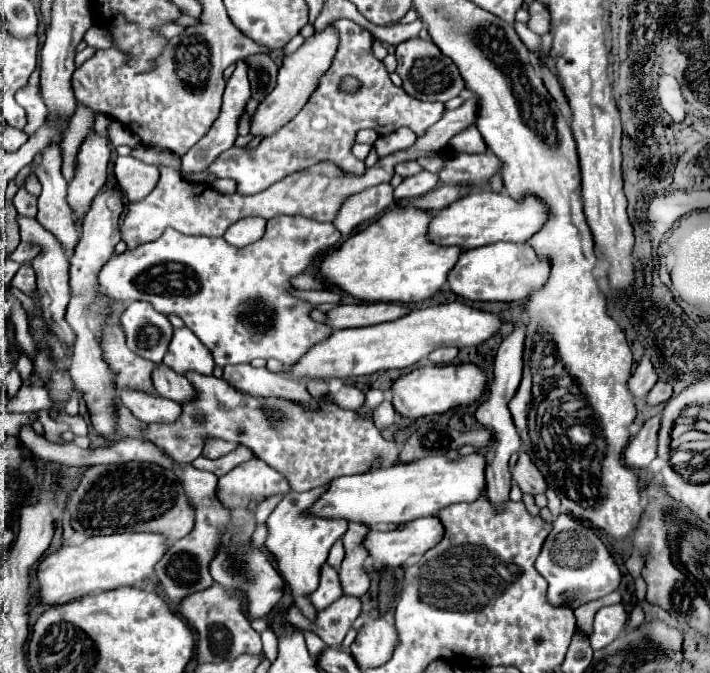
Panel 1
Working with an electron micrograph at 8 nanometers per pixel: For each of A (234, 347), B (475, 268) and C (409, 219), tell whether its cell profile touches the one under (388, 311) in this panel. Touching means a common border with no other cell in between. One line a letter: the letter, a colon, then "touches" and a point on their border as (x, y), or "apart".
A: touches (329, 325)
B: apart
C: touches (387, 301)

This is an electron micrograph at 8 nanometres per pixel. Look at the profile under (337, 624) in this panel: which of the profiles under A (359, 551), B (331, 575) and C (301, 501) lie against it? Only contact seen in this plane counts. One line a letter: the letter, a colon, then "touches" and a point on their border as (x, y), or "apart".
A: touches (352, 595)
B: touches (330, 603)
C: touches (303, 612)

